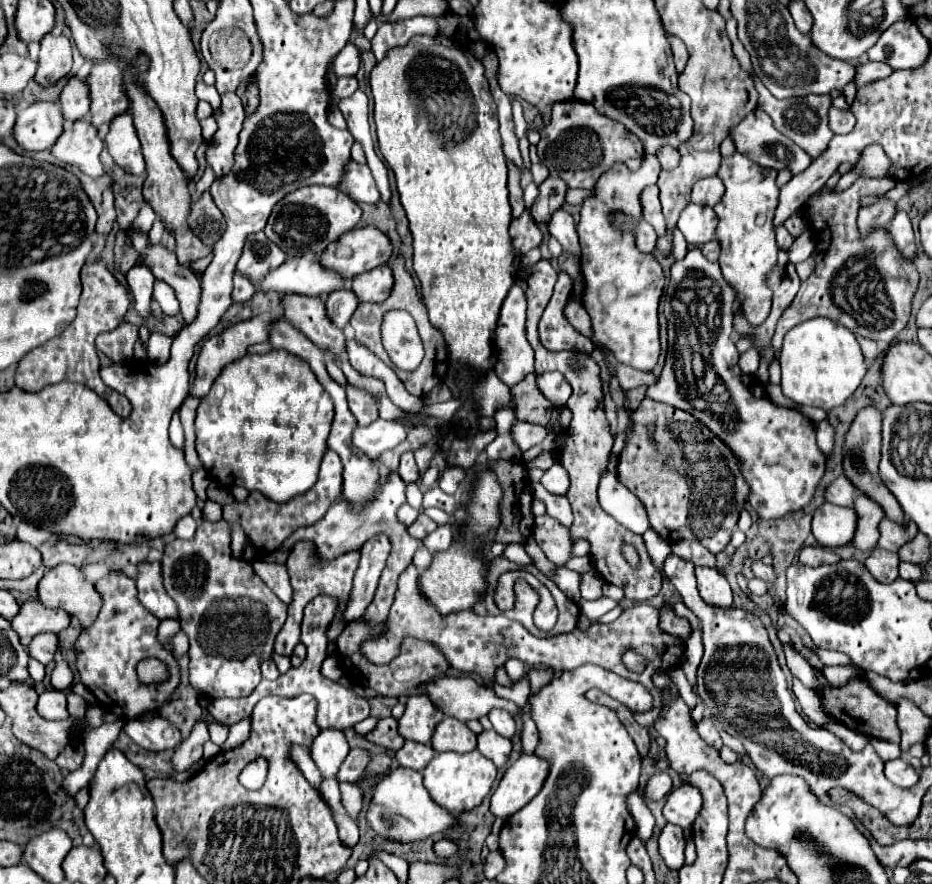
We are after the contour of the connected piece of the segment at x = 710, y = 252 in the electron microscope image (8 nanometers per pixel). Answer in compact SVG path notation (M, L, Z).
M711 239L711 241L707 241L707 243L701 243L701 245L689 245L689 249L693 249L693 247L701 249L701 253L703 253L709 261L717 261L717 259L719 259L719 245L717 245L715 239Z

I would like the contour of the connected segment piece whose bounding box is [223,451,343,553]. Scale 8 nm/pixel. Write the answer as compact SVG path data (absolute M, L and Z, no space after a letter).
M327 451L321 461L321 471L319 471L317 483L309 491L305 491L303 495L291 497L287 503L275 503L269 497L265 497L263 493L251 491L243 503L223 505L223 519L229 523L239 521L241 527L245 529L245 535L251 541L251 545L259 545L255 549L261 553L271 553L273 549L281 547L281 543L297 527L307 527L307 525L317 523L325 515L325 511L331 507L331 503L341 497L341 489L343 489L343 475L341 473L343 473L343 465L341 465L339 455L333 451Z

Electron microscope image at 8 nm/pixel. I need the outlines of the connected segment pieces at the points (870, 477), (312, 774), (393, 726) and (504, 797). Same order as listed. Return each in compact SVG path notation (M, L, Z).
M865 407L863 411L859 411L857 419L853 421L847 437L845 437L845 461L843 461L843 469L845 475L849 477L849 481L853 481L853 485L857 485L859 491L869 493L869 497L877 499L879 505L885 509L885 515L899 523L905 525L905 515L903 509L899 505L899 501L893 497L893 493L885 487L885 483L879 477L879 461L881 461L881 413L875 407Z
M293 745L291 757L293 757L293 761L299 765L301 773L309 779L309 783L311 783L315 789L319 789L319 785L321 785L321 773L317 773L317 767L313 765L313 759L311 759L309 749L299 747L299 745Z
M395 717L381 719L381 721L377 723L377 727L367 735L367 739L373 741L375 745L379 745L379 747L389 749L389 751L397 751L397 749L401 749L401 745L405 743L405 739L399 735L397 719L395 719Z
M521 755L499 781L499 787L491 797L491 813L503 819L517 813L541 791L547 775L549 763L545 759L537 755Z

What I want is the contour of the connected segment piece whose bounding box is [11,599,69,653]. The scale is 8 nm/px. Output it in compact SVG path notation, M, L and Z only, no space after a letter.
M37 599L25 601L19 607L21 609L13 617L11 627L19 635L27 653L29 653L28 645L31 637L35 637L37 633L45 633L45 631L61 633L69 625L69 613L65 613L63 609L49 609L41 605L41 601Z

